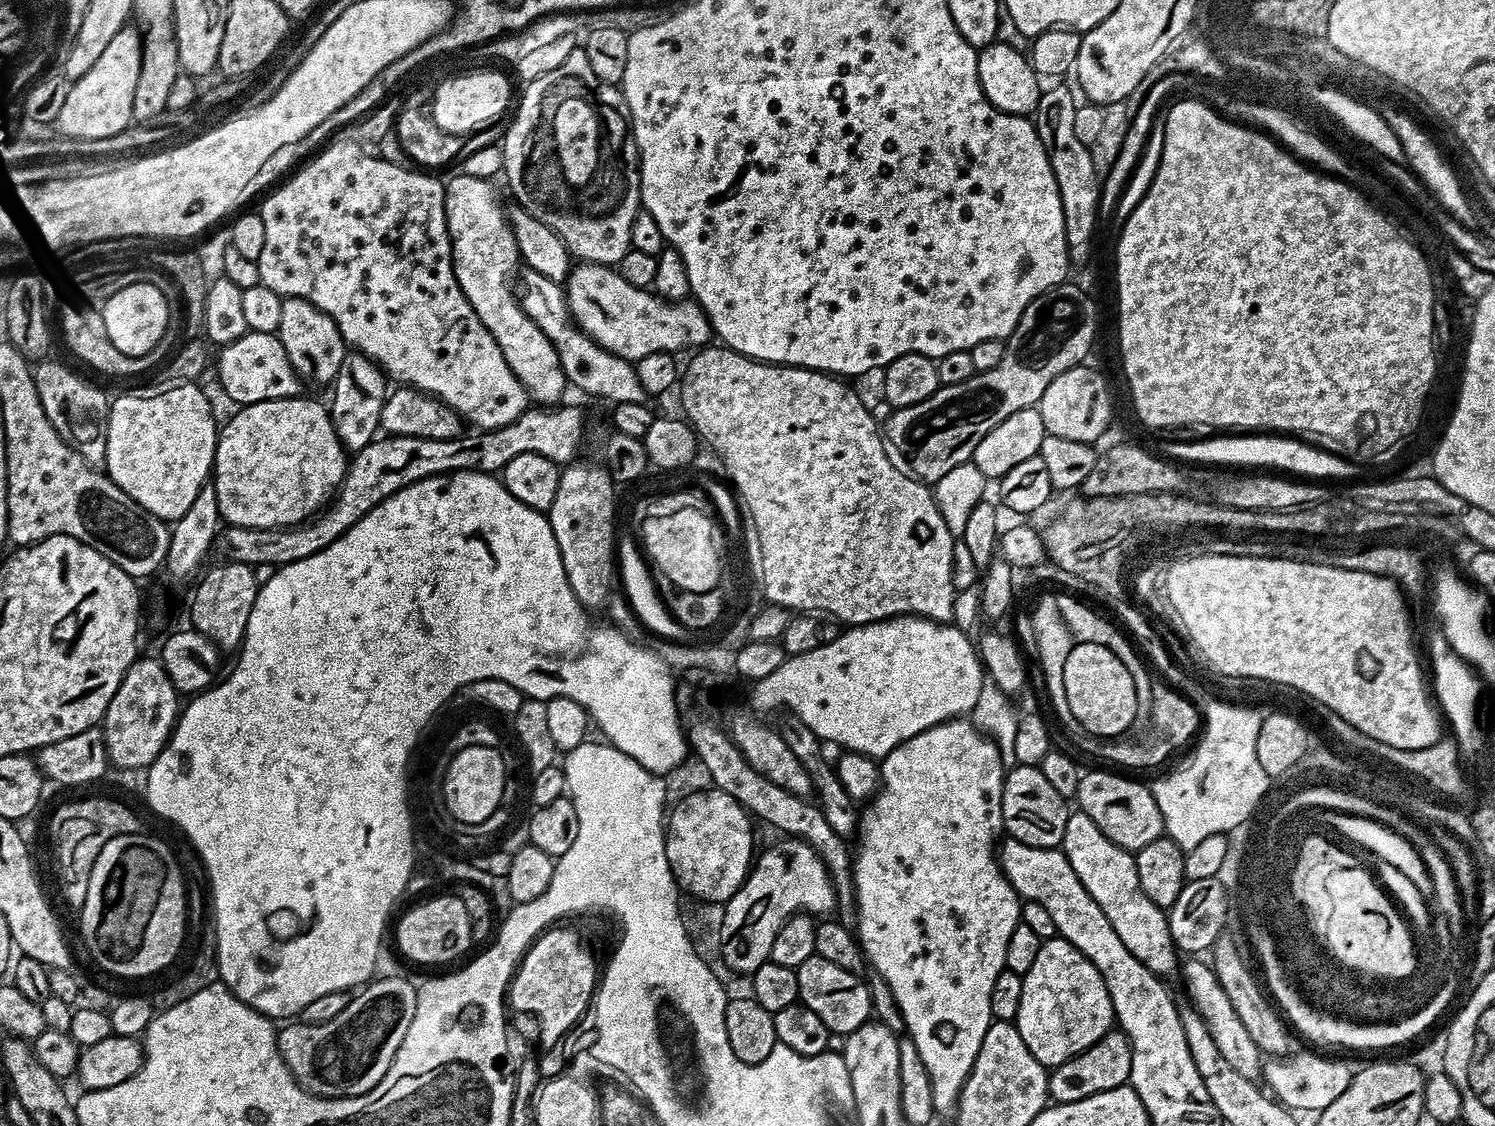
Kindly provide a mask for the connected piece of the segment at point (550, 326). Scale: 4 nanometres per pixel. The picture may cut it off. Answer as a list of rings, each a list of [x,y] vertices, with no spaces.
[[[525,267],[518,276],[518,299],[524,308],[524,313],[534,322],[534,326],[538,326],[538,330],[542,330],[546,338],[550,338],[550,346],[558,350],[558,362],[562,362],[564,379],[571,387],[573,384],[578,391],[585,392],[588,396],[597,396],[600,400],[612,400],[613,405],[622,402],[645,403],[646,393],[642,382],[638,382],[635,363],[610,354],[610,350],[598,346],[598,342],[594,342],[581,328],[572,323],[572,315],[568,313],[568,297],[559,283],[551,281],[550,278],[546,278],[545,275],[530,267]]]

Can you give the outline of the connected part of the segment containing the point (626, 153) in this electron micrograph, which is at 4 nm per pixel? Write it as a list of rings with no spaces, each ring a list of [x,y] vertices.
[[[577,46],[566,58],[566,62],[557,66],[549,73],[542,74],[538,78],[527,81],[523,85],[524,93],[520,96],[520,105],[516,108],[516,117],[508,128],[508,133],[502,139],[504,149],[503,179],[508,179],[508,188],[519,207],[524,208],[534,219],[545,223],[568,247],[568,251],[577,261],[590,264],[619,265],[619,262],[627,254],[632,243],[630,242],[630,226],[634,226],[634,218],[641,211],[640,202],[640,162],[636,150],[636,139],[632,137],[632,119],[628,116],[628,104],[624,100],[623,91],[617,85],[602,82],[594,69],[590,67],[590,58],[586,58],[583,47]]]

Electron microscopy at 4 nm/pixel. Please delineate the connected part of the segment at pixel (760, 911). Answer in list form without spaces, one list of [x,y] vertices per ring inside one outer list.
[[[780,838],[782,840],[778,841],[777,844],[772,844],[768,849],[761,851],[759,855],[757,855],[757,859],[760,862],[760,866],[756,869],[755,876],[752,876],[752,879],[746,884],[746,888],[744,890],[738,890],[736,892],[736,898],[734,898],[734,902],[730,904],[730,908],[725,910],[725,914],[722,917],[724,921],[724,930],[720,931],[720,940],[717,942],[716,946],[726,954],[726,958],[728,958],[728,962],[732,964],[732,966],[736,966],[736,968],[755,968],[765,963],[768,959],[770,948],[773,945],[774,937],[778,934],[778,930],[781,929],[781,926],[785,921],[789,919],[790,916],[795,915],[799,912],[809,912],[812,914],[817,914],[816,912],[824,912],[820,914],[826,914],[828,910],[833,911],[835,909],[836,903],[836,891],[834,891],[834,886],[832,884],[831,878],[828,876],[827,870],[824,868],[824,862],[822,858],[811,848],[811,846],[802,839],[797,838]]]

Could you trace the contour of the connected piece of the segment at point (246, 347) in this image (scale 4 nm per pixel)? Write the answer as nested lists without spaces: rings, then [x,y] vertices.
[[[248,331],[242,338],[223,345],[219,352],[220,357],[214,360],[215,379],[239,406],[301,395],[301,378],[294,370],[290,358],[286,358],[286,350],[277,333]]]

